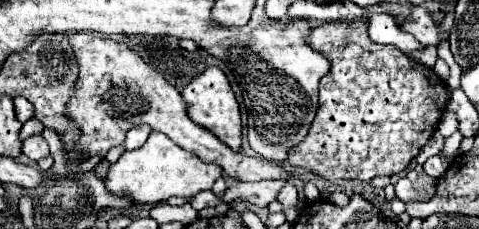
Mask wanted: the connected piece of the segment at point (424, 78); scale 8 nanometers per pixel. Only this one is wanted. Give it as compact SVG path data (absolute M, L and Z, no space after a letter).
M364 20L318 24L308 40L318 52L326 54L332 68L320 80L320 106L310 132L298 146L288 150L288 164L318 174L332 184L338 180L370 182L380 174L402 172L436 132L448 102L446 84L428 66L410 60L398 48L374 44L368 38L368 22Z

